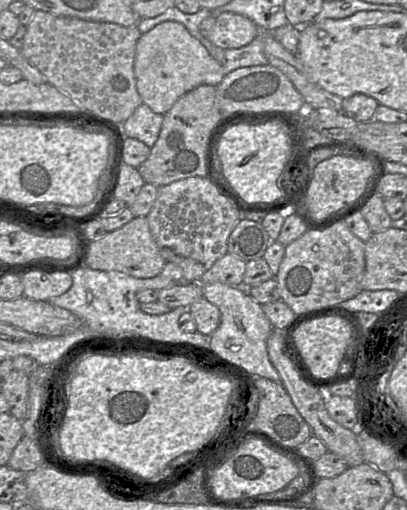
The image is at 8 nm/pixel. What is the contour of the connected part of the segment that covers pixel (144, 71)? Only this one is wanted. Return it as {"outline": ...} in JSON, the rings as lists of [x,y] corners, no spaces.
{"outline":[[[165,21],[141,34],[136,43],[134,74],[141,100],[154,113],[164,115],[184,94],[200,85],[217,86],[225,76],[224,69],[186,27],[176,21]]]}

